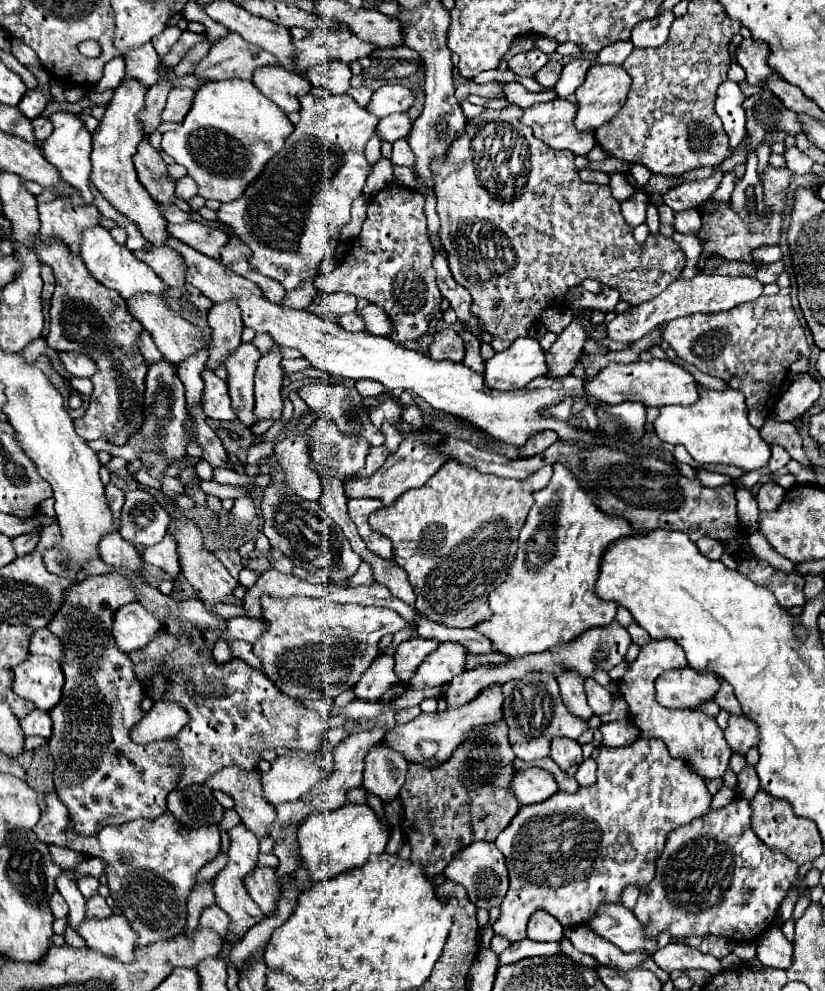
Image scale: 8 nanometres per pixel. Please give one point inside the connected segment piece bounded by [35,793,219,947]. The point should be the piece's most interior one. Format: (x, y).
(152, 867)

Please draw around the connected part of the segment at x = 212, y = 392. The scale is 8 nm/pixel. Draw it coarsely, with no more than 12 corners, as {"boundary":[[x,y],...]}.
{"boundary":[[203,371],[203,413],[209,419],[235,421],[227,381]]}

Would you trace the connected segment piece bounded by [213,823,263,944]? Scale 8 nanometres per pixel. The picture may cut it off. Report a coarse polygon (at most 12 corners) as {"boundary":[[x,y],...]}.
{"boundary":[[229,831],[229,861],[213,879],[215,903],[231,917],[236,944],[263,919],[243,879],[257,867],[259,839]]}

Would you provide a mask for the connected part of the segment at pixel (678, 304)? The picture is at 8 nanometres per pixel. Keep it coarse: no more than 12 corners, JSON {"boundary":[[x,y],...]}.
{"boundary":[[697,273],[607,325],[635,343],[663,321],[715,313],[761,295],[749,277]]}

